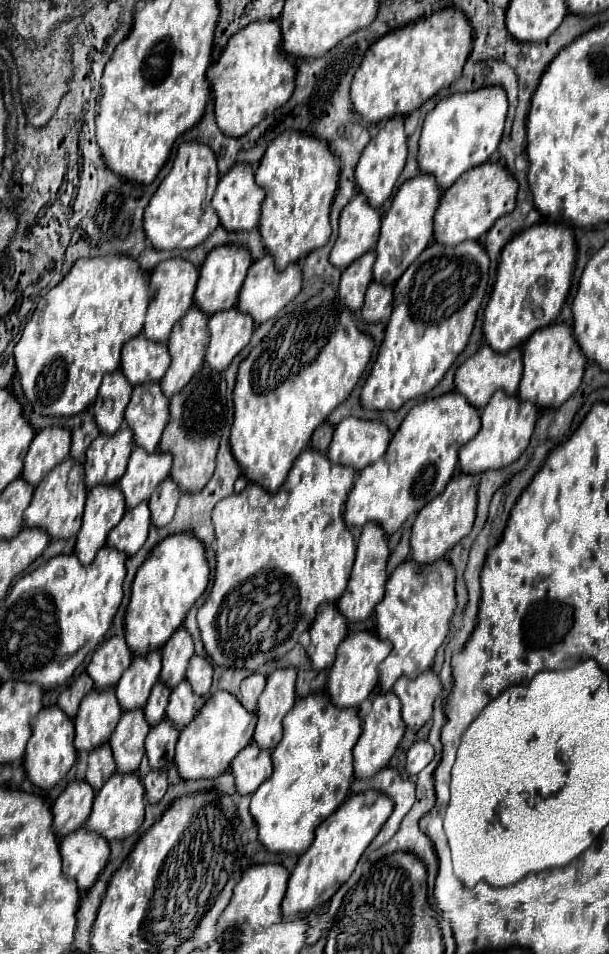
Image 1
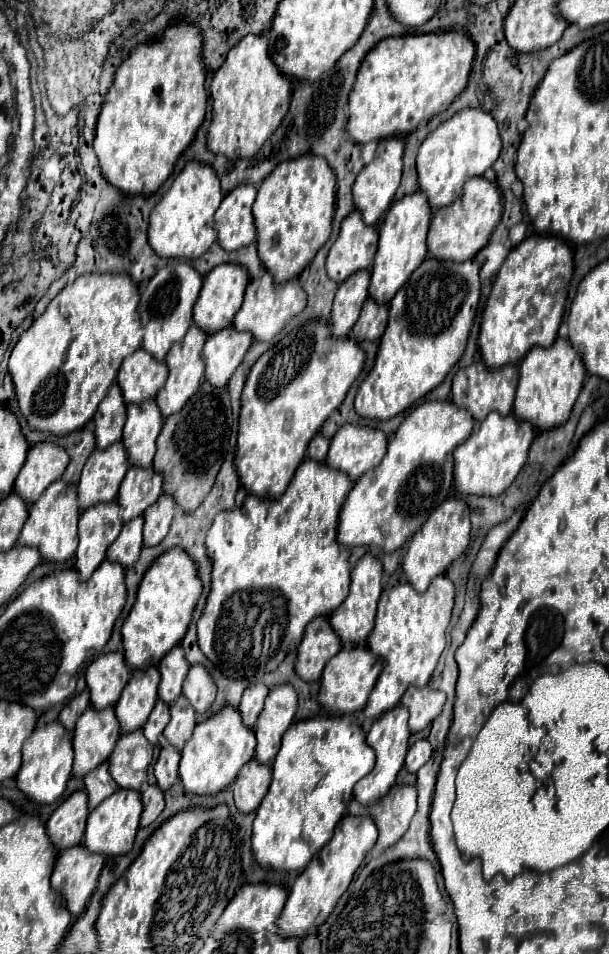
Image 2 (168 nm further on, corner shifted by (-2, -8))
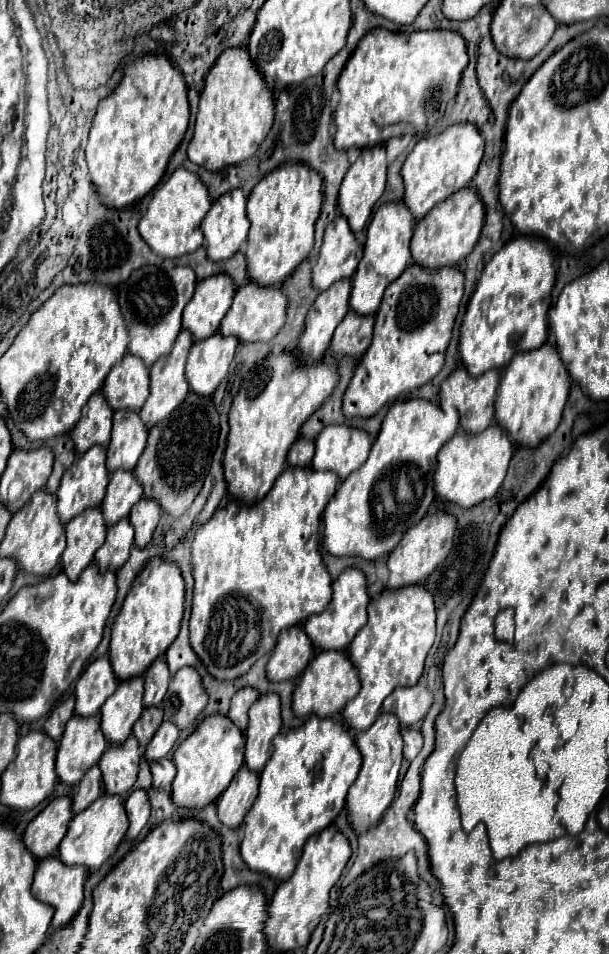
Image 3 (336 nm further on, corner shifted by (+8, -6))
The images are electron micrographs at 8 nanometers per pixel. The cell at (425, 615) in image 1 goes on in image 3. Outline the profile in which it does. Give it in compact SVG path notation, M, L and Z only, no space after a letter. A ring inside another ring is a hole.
M422 586L400 588L394 592L382 592L368 604L368 622L358 632L348 648L350 662L356 666L360 676L360 692L344 708L348 726L356 732L364 732L374 724L380 714L384 698L396 686L414 686L424 672L426 654L436 634L436 612L430 592Z

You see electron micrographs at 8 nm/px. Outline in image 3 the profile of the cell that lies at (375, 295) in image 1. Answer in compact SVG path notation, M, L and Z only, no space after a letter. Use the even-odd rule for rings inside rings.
M350 310L334 332L334 338L330 342L332 354L360 360L370 346L372 328L374 328L374 316L358 316L356 312Z

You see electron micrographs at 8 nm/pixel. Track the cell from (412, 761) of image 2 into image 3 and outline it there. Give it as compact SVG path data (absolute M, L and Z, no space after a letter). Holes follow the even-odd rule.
M406 728L402 730L402 738L404 738L404 758L410 762L414 760L414 756L418 756L422 748L422 732L416 728Z

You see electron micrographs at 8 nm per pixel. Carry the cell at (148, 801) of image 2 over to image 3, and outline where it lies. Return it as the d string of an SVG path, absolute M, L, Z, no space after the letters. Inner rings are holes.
M134 790L126 798L126 812L128 812L126 838L134 840L140 834L140 830L144 828L144 824L148 822L148 816L150 816L150 802L148 802L146 790Z

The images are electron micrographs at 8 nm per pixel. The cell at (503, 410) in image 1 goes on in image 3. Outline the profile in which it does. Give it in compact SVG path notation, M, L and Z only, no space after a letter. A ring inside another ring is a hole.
M490 424L490 428L486 428L478 436L458 432L438 452L438 466L434 472L434 490L438 498L454 502L462 508L472 508L474 504L480 504L496 496L506 476L512 454L514 444L510 442L508 432L504 428L498 428L498 424Z

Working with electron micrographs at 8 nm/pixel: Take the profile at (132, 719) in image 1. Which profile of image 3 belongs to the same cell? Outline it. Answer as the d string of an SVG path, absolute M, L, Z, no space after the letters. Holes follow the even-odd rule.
M130 736L120 746L110 746L102 754L98 766L102 770L106 794L124 796L132 790L136 776L138 776L140 756L142 756L142 752L140 752L138 740L134 736Z

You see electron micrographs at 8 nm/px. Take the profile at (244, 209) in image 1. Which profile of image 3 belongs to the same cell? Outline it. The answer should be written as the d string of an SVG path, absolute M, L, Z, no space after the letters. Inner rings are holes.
M240 188L220 196L202 220L206 254L210 260L228 260L242 248L250 222L246 218L246 196Z

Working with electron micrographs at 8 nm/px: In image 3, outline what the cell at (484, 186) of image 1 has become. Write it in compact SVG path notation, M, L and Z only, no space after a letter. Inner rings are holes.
M462 188L460 192L448 196L438 208L418 222L412 236L412 260L414 264L434 270L444 266L458 266L476 246L480 230L484 224L484 204L472 188Z

